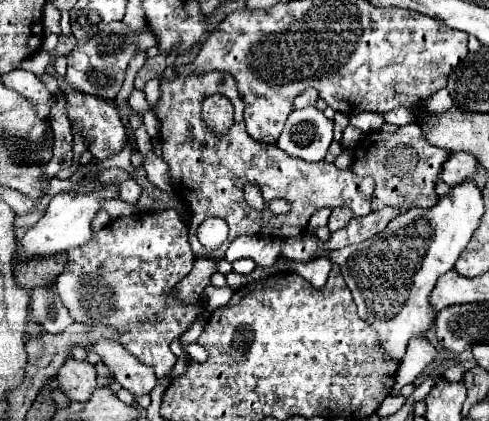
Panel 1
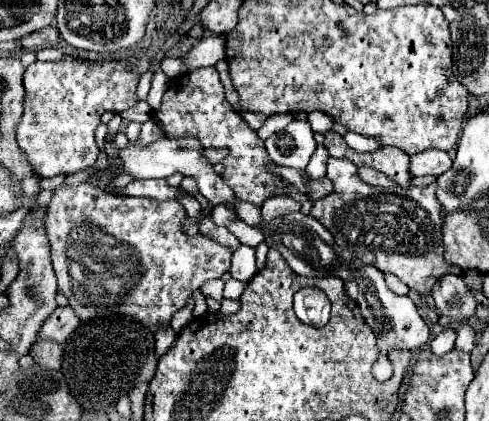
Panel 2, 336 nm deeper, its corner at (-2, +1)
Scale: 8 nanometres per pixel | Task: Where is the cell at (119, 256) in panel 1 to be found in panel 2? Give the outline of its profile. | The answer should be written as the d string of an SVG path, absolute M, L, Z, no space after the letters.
M88 183L62 185L54 191L46 231L50 239L50 259L58 277L58 289L66 295L76 315L86 321L98 315L132 315L154 333L158 323L168 325L172 315L186 305L186 299L208 279L218 279L230 269L232 251L200 233L188 237L182 233L186 211L176 201L154 203L152 199L108 195Z

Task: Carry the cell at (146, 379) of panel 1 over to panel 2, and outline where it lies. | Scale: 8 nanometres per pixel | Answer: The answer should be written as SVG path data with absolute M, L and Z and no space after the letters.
M70 305L66 307L58 307L42 325L38 339L52 339L58 343L64 343L66 339L70 339L72 331L76 331L76 327L80 325L78 315L72 311Z

